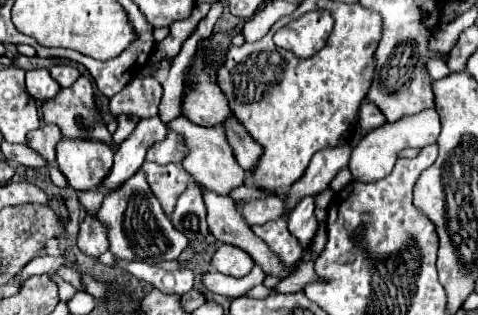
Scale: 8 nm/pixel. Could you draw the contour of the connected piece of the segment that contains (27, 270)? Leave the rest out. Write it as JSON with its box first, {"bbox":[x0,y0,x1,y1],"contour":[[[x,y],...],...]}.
{"bbox":[19,256,73,282],"contour":[[[37,256],[37,258],[33,258],[23,270],[21,270],[21,274],[19,274],[19,278],[21,278],[21,282],[25,282],[29,276],[33,276],[33,274],[53,274],[53,272],[57,272],[63,264],[69,264],[69,266],[73,266],[69,260],[65,260],[63,256]]]}

